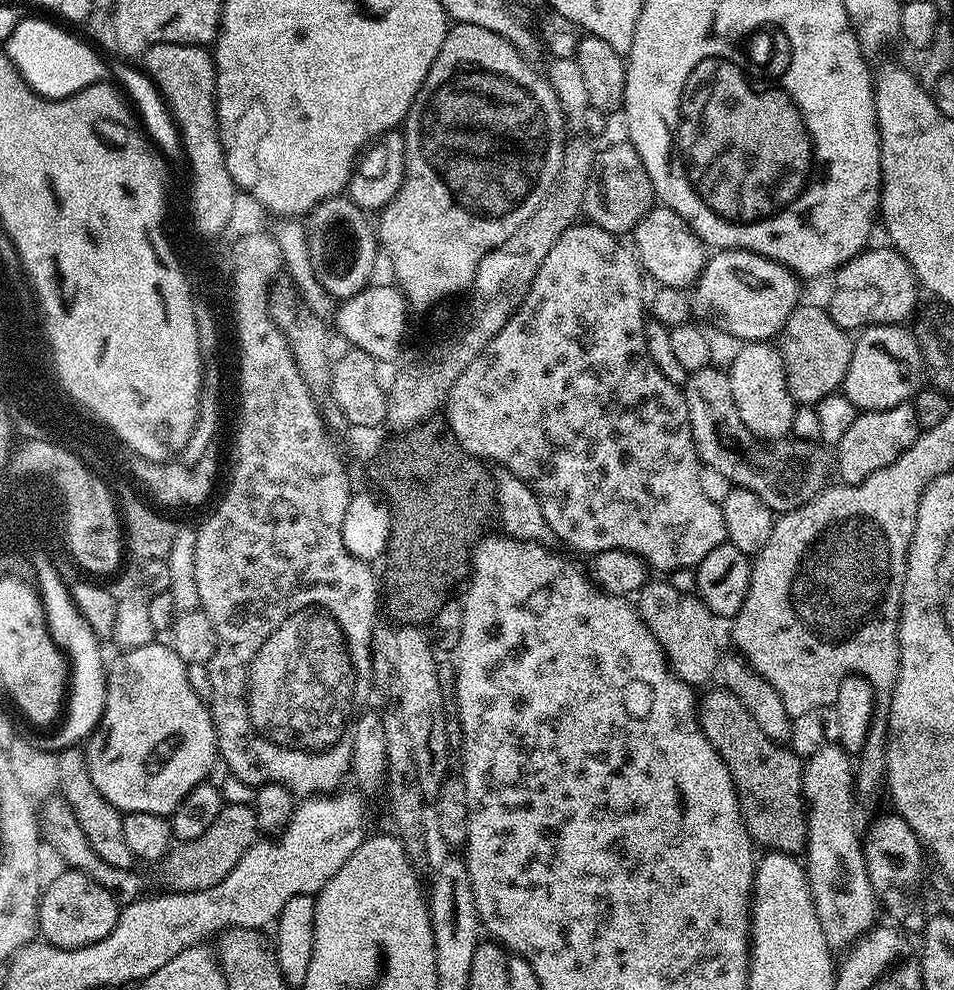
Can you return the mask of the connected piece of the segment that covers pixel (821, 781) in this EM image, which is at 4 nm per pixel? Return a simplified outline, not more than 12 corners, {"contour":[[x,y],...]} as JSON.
{"contour":[[854,760],[804,764],[806,871],[828,947],[877,923]]}

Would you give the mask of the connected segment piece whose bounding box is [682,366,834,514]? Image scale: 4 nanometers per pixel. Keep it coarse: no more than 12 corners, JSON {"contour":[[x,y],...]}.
{"contour":[[727,371],[682,385],[700,463],[774,514],[829,487],[829,449],[758,439]]}

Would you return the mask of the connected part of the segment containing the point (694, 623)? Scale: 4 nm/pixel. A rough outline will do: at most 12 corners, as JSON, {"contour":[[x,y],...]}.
{"contour":[[652,578],[635,593],[642,622],[678,679],[699,686],[722,659],[699,596]]}

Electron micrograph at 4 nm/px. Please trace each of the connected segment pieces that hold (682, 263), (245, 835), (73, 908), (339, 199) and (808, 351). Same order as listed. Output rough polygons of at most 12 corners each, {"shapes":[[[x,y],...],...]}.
{"shapes":[[[653,206],[632,229],[641,269],[688,290],[706,245],[674,210]],[[225,803],[159,861],[164,888],[218,886],[258,839],[252,804]],[[75,870],[47,881],[38,932],[81,948],[114,930],[121,905]],[[344,194],[306,216],[314,274],[337,301],[373,279],[378,236]],[[801,303],[778,337],[797,405],[843,385],[853,337]]]}

